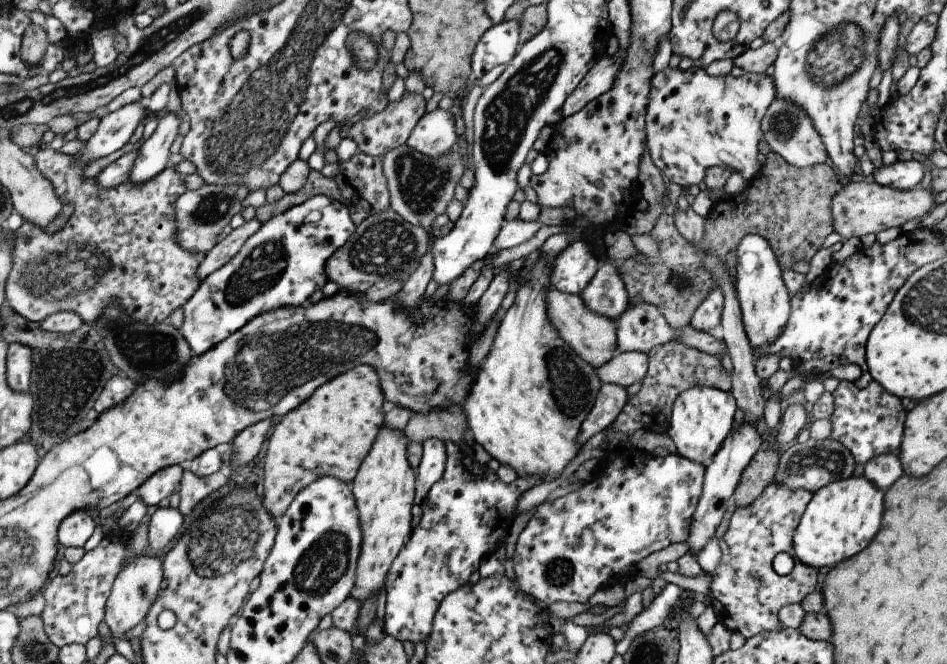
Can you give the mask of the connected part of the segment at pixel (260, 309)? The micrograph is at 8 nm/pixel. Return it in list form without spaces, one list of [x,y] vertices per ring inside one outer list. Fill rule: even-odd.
[[[315,195],[305,200],[298,205],[293,205],[276,214],[269,217],[258,229],[245,240],[242,247],[237,251],[235,256],[232,256],[221,268],[214,270],[209,276],[206,276],[201,280],[197,290],[191,295],[191,298],[182,306],[184,320],[182,326],[179,328],[180,333],[183,335],[185,342],[189,345],[193,355],[200,355],[202,352],[206,352],[208,348],[211,348],[215,342],[221,342],[223,338],[227,338],[230,334],[233,334],[236,330],[239,330],[246,322],[249,322],[256,314],[270,311],[271,309],[279,308],[280,306],[301,306],[317,288],[321,288],[323,284],[328,280],[328,276],[325,274],[324,266],[325,261],[337,250],[340,246],[343,246],[347,242],[347,239],[352,235],[354,228],[356,227],[351,218],[349,218],[349,206],[338,200],[327,198],[325,195]]]

